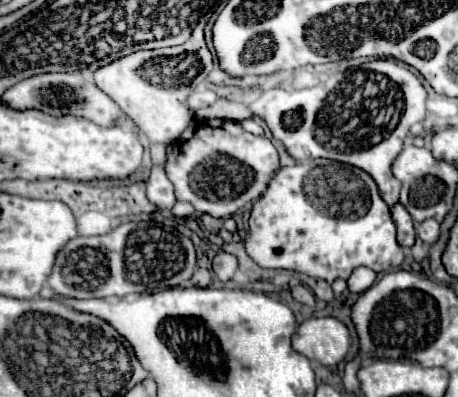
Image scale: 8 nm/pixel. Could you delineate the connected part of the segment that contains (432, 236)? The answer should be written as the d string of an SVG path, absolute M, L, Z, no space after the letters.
M429 218L429 220L421 222L421 224L415 224L415 230L417 230L417 236L419 236L423 242L427 242L427 244L437 242L437 240L439 240L439 234L441 234L439 222L433 220L433 218Z

